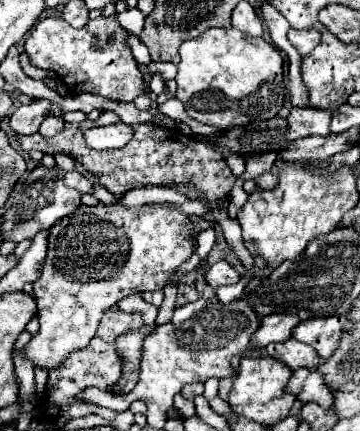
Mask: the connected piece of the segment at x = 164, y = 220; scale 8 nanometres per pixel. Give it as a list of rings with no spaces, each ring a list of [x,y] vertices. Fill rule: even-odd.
[[[118,204],[114,206],[82,206],[72,216],[62,218],[56,226],[50,228],[48,238],[48,256],[42,268],[40,278],[34,282],[34,296],[38,300],[38,318],[40,330],[26,346],[26,356],[36,364],[48,370],[62,364],[70,352],[84,348],[98,330],[102,314],[114,306],[120,298],[136,292],[162,290],[166,280],[184,264],[192,252],[192,240],[196,234],[190,230],[186,214],[172,210],[168,206],[156,206],[150,214],[132,212]]]

